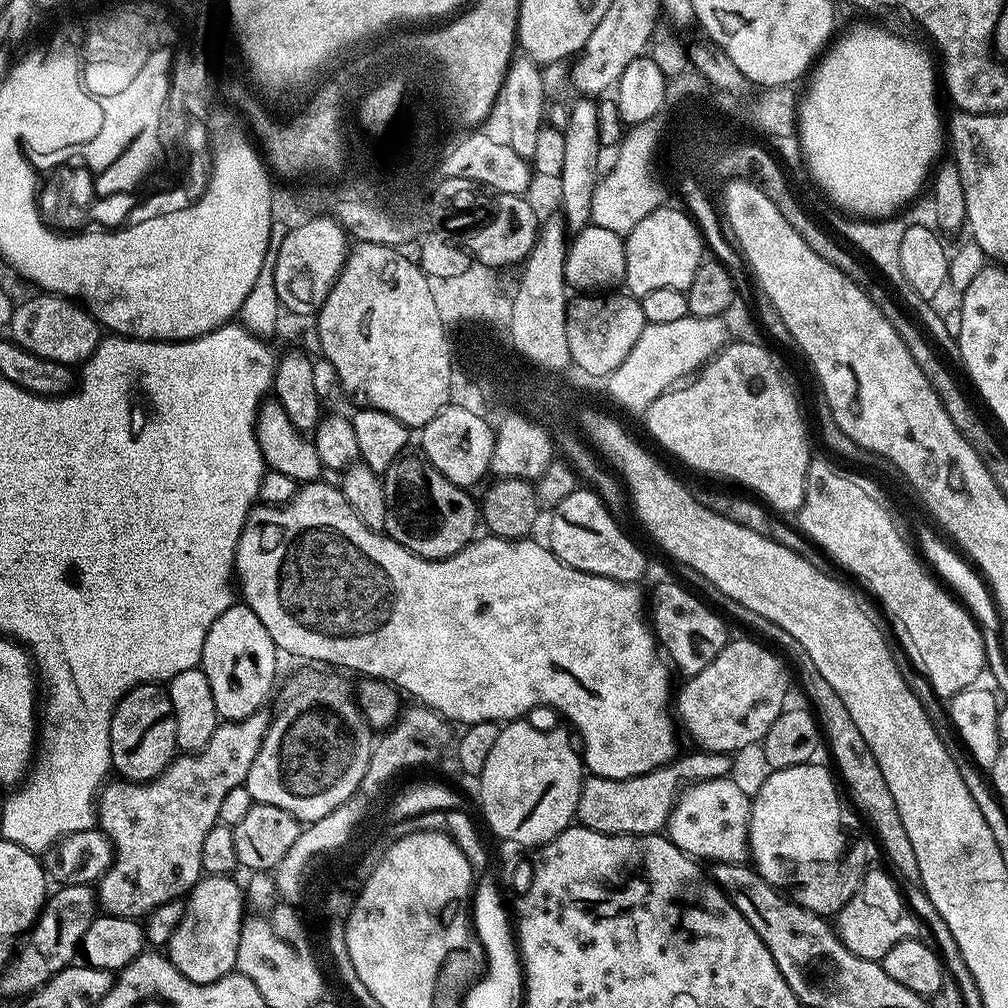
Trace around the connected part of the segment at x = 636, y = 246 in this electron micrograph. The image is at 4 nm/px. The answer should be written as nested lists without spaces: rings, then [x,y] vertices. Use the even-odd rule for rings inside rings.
[[[679,207],[656,208],[623,237],[625,276],[623,283],[631,295],[639,298],[650,290],[687,290],[706,256],[705,238],[696,221]]]

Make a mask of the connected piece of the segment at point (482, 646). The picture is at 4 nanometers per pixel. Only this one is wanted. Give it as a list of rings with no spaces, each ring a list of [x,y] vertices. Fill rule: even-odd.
[[[325,482],[305,483],[303,487],[297,491],[296,497],[294,497],[294,499],[292,499],[288,504],[253,507],[252,511],[248,514],[248,520],[244,524],[244,529],[240,535],[240,545],[236,548],[236,562],[234,570],[238,575],[238,580],[240,576],[240,582],[244,586],[244,596],[242,596],[243,603],[247,604],[250,610],[254,610],[254,614],[258,614],[258,618],[262,618],[262,626],[266,626],[266,630],[270,634],[270,638],[276,644],[277,649],[279,649],[281,653],[289,652],[293,658],[299,658],[302,654],[310,654],[310,652],[308,652],[308,632],[312,632],[312,634],[314,634],[314,638],[316,638],[316,636],[320,636],[320,638],[330,638],[330,640],[352,640],[352,638],[364,638],[364,636],[372,636],[372,634],[382,632],[382,630],[384,630],[384,626],[386,626],[386,624],[392,620],[392,616],[396,614],[396,606],[398,606],[398,592],[400,592],[400,596],[404,598],[404,602],[406,602],[406,604],[410,606],[410,610],[412,610],[412,622],[410,622],[410,624],[412,624],[412,628],[410,628],[410,630],[414,632],[414,636],[420,636],[420,632],[422,632],[422,630],[426,628],[426,624],[428,624],[428,638],[418,638],[418,640],[414,638],[414,642],[400,642],[400,644],[398,644],[398,648],[394,648],[394,654],[390,654],[390,656],[386,656],[386,658],[374,658],[374,656],[370,656],[370,654],[366,654],[366,656],[356,656],[356,658],[354,658],[354,656],[352,656],[352,658],[350,658],[350,656],[344,656],[344,658],[342,658],[342,656],[338,656],[338,658],[334,658],[332,654],[318,654],[318,662],[323,662],[328,666],[335,666],[340,670],[349,669],[352,672],[361,672],[362,675],[373,676],[376,680],[385,680],[386,683],[393,684],[394,687],[401,688],[404,692],[409,692],[409,694],[416,699],[413,701],[419,702],[425,708],[432,709],[435,713],[439,713],[444,720],[448,722],[455,722],[454,720],[457,720],[457,722],[460,723],[460,726],[477,724],[478,722],[490,722],[491,720],[495,720],[497,722],[511,722],[519,720],[527,717],[529,715],[527,712],[530,711],[535,704],[545,704],[548,708],[557,708],[557,710],[560,711],[561,714],[564,715],[574,727],[576,727],[576,732],[580,735],[581,742],[584,743],[584,748],[582,747],[582,763],[585,769],[587,769],[587,771],[594,776],[601,776],[606,779],[630,779],[634,778],[636,775],[644,775],[648,771],[654,771],[656,768],[660,768],[665,764],[671,764],[674,760],[676,760],[678,756],[678,751],[676,751],[676,732],[678,733],[678,728],[674,723],[673,717],[670,715],[670,692],[668,696],[668,672],[670,673],[670,668],[667,663],[664,663],[665,665],[660,664],[662,656],[658,651],[658,645],[652,634],[649,621],[646,619],[645,601],[644,604],[640,601],[640,596],[635,592],[635,587],[633,587],[632,584],[621,584],[620,581],[611,580],[605,576],[592,576],[589,572],[579,572],[577,568],[571,568],[569,564],[561,564],[560,559],[552,553],[551,547],[545,546],[543,543],[540,545],[539,542],[536,541],[536,538],[503,540],[500,536],[484,534],[484,537],[481,535],[479,538],[473,539],[472,543],[465,546],[464,549],[462,549],[462,551],[458,554],[454,554],[453,556],[445,556],[443,558],[423,560],[421,556],[415,556],[410,550],[403,548],[402,545],[400,545],[396,540],[385,538],[378,532],[371,532],[371,530],[369,530],[369,528],[362,522],[362,518],[358,518],[358,514],[354,514],[354,510],[346,502],[346,498],[344,497],[343,492],[340,491],[339,487],[337,487],[335,483],[324,483]],[[386,568],[394,568],[394,582],[396,582],[396,584],[392,582],[392,578],[390,578],[390,574],[386,572]]]

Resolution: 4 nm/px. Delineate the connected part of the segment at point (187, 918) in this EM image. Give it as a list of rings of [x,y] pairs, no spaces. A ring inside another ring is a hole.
[[[205,875],[194,885],[186,900],[184,918],[166,946],[168,959],[190,982],[212,984],[236,968],[246,896],[232,879],[231,875]]]

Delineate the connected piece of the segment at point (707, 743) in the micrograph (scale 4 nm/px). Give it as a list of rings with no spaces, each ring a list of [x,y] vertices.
[[[729,639],[706,670],[683,681],[680,693],[674,696],[674,716],[679,727],[692,735],[697,749],[736,754],[747,744],[759,745],[774,726],[786,707],[788,680],[783,672],[785,661],[768,648],[752,640]]]

